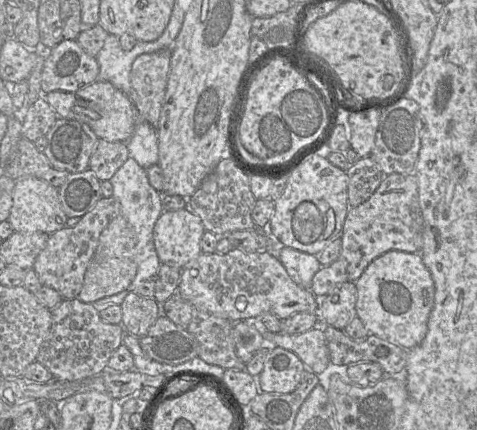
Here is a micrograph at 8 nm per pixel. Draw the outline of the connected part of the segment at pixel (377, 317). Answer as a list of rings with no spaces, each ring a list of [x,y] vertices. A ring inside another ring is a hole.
[[[388,251],[374,259],[355,284],[356,315],[370,334],[405,350],[423,341],[434,305],[435,284],[420,253]]]

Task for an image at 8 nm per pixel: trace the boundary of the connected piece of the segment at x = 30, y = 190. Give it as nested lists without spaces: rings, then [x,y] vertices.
[[[35,177],[15,182],[13,204],[7,221],[14,232],[53,234],[68,220],[59,200],[58,188]]]

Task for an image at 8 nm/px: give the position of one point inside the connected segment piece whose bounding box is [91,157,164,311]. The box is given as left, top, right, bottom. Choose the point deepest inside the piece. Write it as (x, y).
(141, 205)

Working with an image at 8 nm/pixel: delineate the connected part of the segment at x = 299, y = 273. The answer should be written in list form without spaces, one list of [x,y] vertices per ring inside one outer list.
[[[290,247],[276,248],[276,255],[293,281],[310,289],[314,275],[322,267],[317,256]]]

